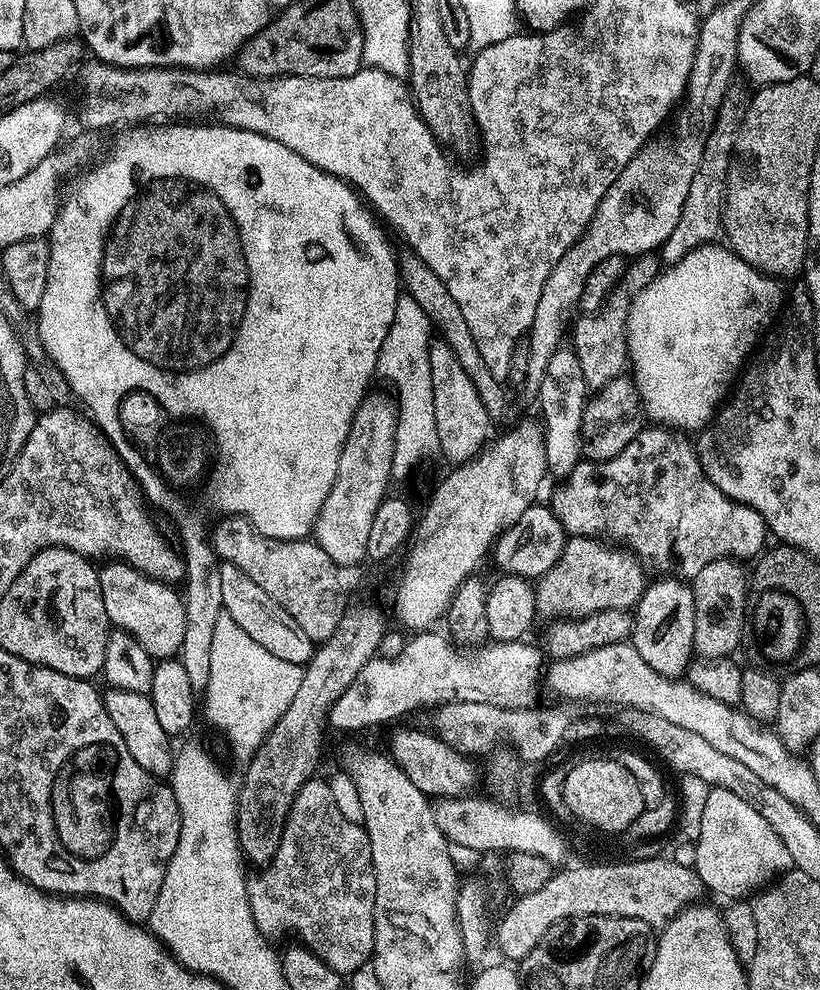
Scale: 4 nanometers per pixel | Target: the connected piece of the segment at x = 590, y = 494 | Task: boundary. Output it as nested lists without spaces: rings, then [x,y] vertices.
[[[644,426],[640,433],[637,434],[630,446],[626,446],[626,450],[622,450],[618,454],[614,454],[614,458],[609,460],[589,460],[585,459],[579,462],[564,479],[561,479],[556,485],[556,493],[552,496],[550,507],[554,515],[557,516],[558,522],[564,527],[564,531],[568,536],[589,536],[594,540],[607,542],[612,546],[619,546],[624,550],[631,550],[636,559],[644,565],[645,569],[652,574],[675,574],[680,578],[691,578],[698,574],[698,570],[702,570],[702,566],[706,566],[715,560],[727,560],[729,558],[737,561],[747,561],[747,556],[751,558],[759,557],[760,553],[765,551],[764,536],[769,535],[768,525],[764,523],[762,514],[758,514],[758,510],[754,510],[745,504],[739,504],[737,500],[731,500],[726,494],[722,494],[722,490],[718,490],[718,486],[714,486],[714,482],[710,482],[710,478],[706,478],[706,474],[700,465],[700,458],[696,454],[696,449],[691,443],[687,444],[683,435],[677,434],[675,431],[669,430],[663,426]]]

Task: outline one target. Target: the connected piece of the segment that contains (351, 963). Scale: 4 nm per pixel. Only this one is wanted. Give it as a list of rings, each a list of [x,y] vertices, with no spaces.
[[[313,778],[298,790],[290,812],[284,823],[284,833],[280,839],[276,853],[272,855],[272,859],[259,869],[257,876],[254,874],[248,876],[248,901],[250,902],[250,910],[254,914],[254,922],[258,926],[258,930],[263,934],[265,941],[277,942],[283,936],[297,936],[299,943],[307,948],[314,955],[322,960],[330,968],[341,974],[347,972],[356,972],[360,967],[367,965],[372,958],[374,950],[374,902],[376,901],[376,875],[374,874],[374,862],[370,854],[370,838],[366,834],[363,823],[345,818],[342,810],[338,810],[337,803],[334,802],[334,794],[330,794],[330,786],[327,779]]]

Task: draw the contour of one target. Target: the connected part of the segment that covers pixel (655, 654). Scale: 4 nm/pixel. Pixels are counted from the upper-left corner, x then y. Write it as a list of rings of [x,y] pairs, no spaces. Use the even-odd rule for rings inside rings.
[[[656,578],[647,585],[642,598],[636,603],[632,621],[631,644],[642,654],[646,666],[669,678],[680,678],[689,671],[694,659],[694,594],[691,587],[680,578]]]

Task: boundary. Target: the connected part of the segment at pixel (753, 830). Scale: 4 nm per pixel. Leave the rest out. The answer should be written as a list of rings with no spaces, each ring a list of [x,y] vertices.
[[[711,787],[702,810],[697,848],[696,873],[705,887],[726,900],[753,895],[776,877],[793,869],[794,862],[784,842],[761,812],[722,787]]]

